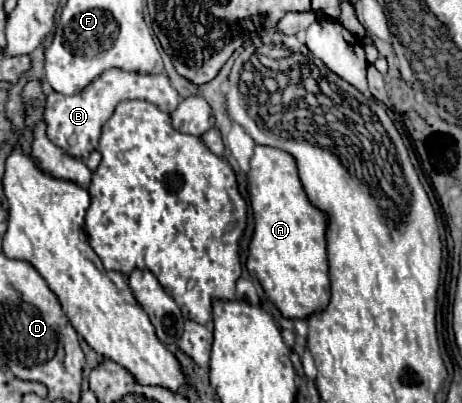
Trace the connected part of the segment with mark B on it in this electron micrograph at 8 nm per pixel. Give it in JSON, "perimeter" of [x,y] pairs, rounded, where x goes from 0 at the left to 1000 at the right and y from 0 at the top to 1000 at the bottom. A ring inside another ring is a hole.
{"perimeter":[[[242,169],[225,179],[212,199],[186,213],[173,233],[139,238],[117,223],[100,233],[95,303],[104,347],[143,372],[147,382],[165,382],[165,392],[190,392],[199,372],[212,367],[221,313],[247,283],[247,268],[268,248],[316,248],[342,263],[351,278],[372,278],[385,263],[385,228],[372,218],[359,184],[312,184],[312,179],[268,179],[260,169]]]}

